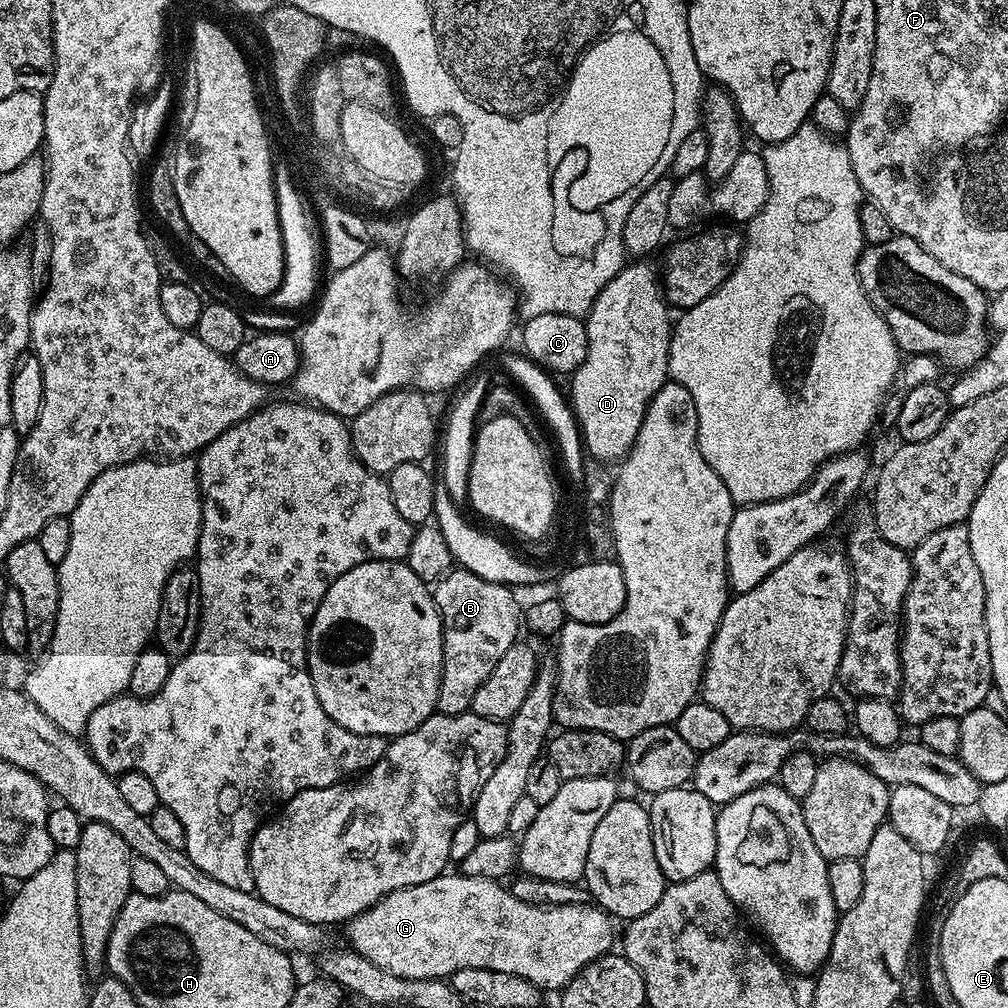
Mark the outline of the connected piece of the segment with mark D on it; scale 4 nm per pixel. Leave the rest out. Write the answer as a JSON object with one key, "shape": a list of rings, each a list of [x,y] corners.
{"shape":[[[648,262],[625,263],[619,274],[606,282],[592,304],[586,317],[588,353],[582,366],[578,366],[570,376],[570,405],[579,424],[583,447],[591,459],[601,462],[623,461],[638,438],[642,418],[654,394],[658,394],[660,387],[669,383],[668,351],[674,323],[671,314],[670,305],[664,298],[661,273],[657,269],[655,272]]]}

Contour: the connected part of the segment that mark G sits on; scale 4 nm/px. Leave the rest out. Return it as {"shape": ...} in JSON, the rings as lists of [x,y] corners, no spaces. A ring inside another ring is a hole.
{"shape":[[[441,874],[430,882],[422,882],[418,886],[406,886],[402,890],[394,890],[383,896],[374,906],[370,906],[370,910],[366,910],[347,921],[346,929],[348,928],[348,940],[352,943],[349,944],[351,951],[362,954],[362,958],[370,958],[370,962],[374,962],[374,966],[382,966],[382,970],[390,970],[390,974],[398,974],[398,978],[442,980],[451,978],[458,970],[466,970],[466,966],[478,966],[482,970],[502,970],[502,974],[518,974],[518,978],[526,978],[526,982],[532,982],[541,990],[548,990],[548,988],[563,990],[586,965],[594,962],[600,956],[609,955],[613,951],[612,924],[614,925],[614,920],[599,906],[593,906],[591,903],[549,904],[547,908],[530,906],[530,902],[522,902],[522,898],[514,898],[514,894],[503,883],[486,878],[470,878],[463,874],[448,875]]]}

